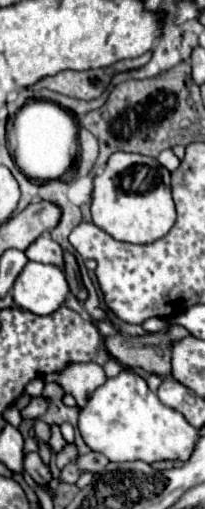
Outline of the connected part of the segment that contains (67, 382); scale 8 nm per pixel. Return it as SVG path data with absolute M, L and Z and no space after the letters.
M69 363L65 369L49 373L45 381L53 381L63 387L65 393L73 395L77 407L85 407L91 393L105 383L105 371L97 363Z

